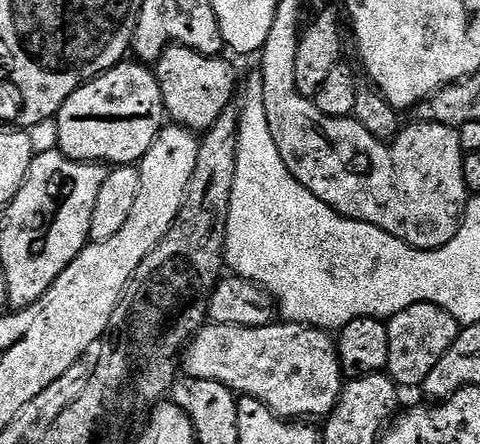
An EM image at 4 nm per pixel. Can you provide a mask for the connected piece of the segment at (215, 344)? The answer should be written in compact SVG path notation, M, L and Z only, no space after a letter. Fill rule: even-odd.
M274 323L254 329L206 324L205 328L200 329L197 336L189 342L183 354L183 373L193 381L211 379L223 383L238 395L259 399L272 413L286 419L328 417L329 412L336 407L343 388L341 360L337 354L336 340L324 329L292 323Z

